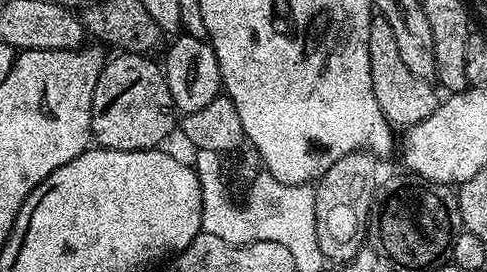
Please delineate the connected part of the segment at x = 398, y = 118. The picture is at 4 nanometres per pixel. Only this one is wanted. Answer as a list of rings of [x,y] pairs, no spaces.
[[[381,17],[372,18],[369,25],[369,73],[373,73],[373,97],[377,97],[377,105],[381,105],[381,113],[392,128],[406,129],[417,125],[439,108],[441,99],[440,96],[435,96],[436,88],[428,80],[415,76],[404,65],[401,61],[401,52],[397,50],[397,40],[393,37],[393,29],[389,29],[389,21],[385,21]]]

